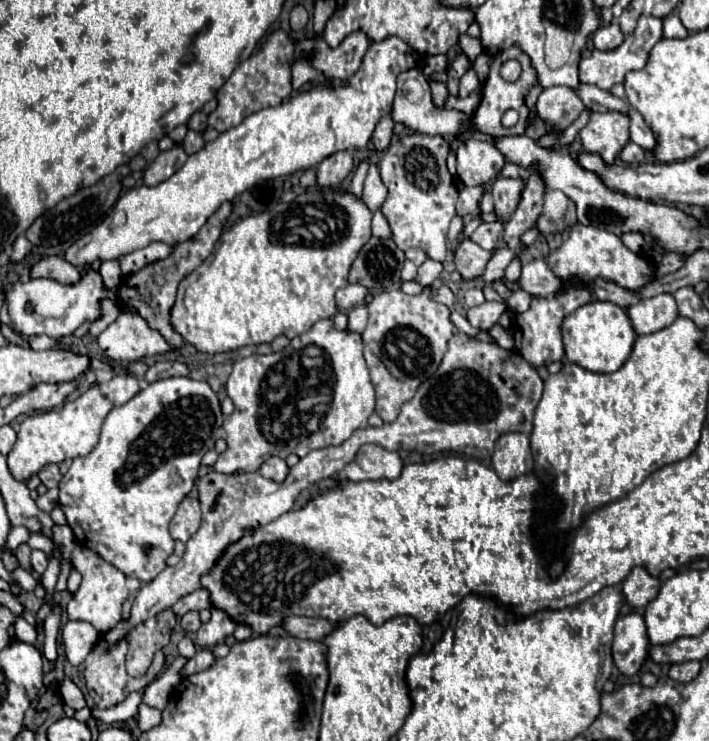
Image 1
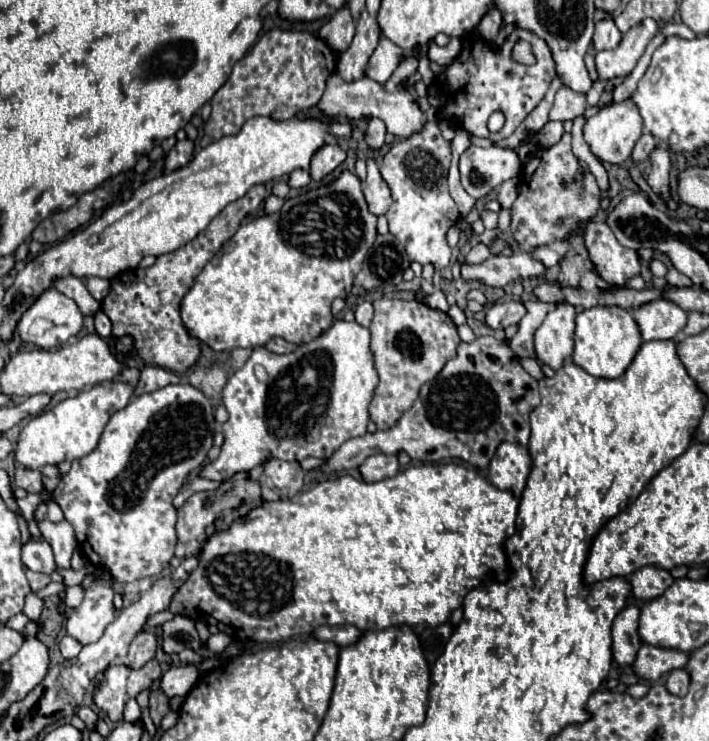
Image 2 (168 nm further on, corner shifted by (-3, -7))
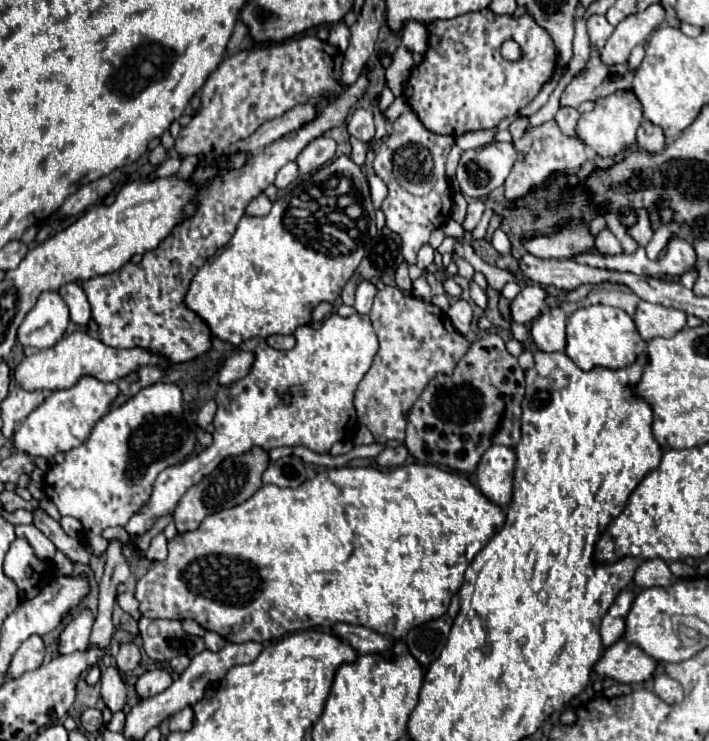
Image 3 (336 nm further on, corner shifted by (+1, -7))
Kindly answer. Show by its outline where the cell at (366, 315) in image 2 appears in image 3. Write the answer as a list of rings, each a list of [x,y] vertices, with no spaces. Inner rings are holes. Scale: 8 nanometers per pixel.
[[[362,280],[358,284],[358,288],[356,288],[356,302],[354,302],[354,308],[356,308],[358,314],[368,314],[370,312],[376,292],[378,292],[378,288],[370,280]]]

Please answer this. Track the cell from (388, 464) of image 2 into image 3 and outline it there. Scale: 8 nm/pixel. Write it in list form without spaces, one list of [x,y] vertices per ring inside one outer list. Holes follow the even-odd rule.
[[[400,444],[398,448],[386,448],[378,458],[376,462],[384,468],[394,468],[394,466],[402,466],[408,458],[408,448],[404,444]]]

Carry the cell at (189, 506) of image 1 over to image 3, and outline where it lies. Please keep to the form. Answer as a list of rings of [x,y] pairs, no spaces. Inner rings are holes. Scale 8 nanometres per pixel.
[[[250,448],[250,452],[244,452],[242,456],[226,458],[218,468],[214,468],[214,472],[210,472],[210,476],[204,476],[198,484],[194,484],[178,502],[174,510],[178,532],[196,530],[208,514],[246,502],[258,488],[262,488],[262,472],[266,470],[266,464],[270,464],[270,456],[264,448]]]

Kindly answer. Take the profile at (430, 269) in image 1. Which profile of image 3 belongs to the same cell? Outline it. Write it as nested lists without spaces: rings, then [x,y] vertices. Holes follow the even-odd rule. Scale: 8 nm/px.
[[[424,244],[424,246],[418,250],[416,266],[418,266],[420,270],[424,270],[432,260],[434,260],[434,248],[432,248],[432,246],[428,246],[428,244]]]

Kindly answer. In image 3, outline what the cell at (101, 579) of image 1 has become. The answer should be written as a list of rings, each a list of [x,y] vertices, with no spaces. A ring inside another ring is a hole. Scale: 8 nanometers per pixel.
[[[82,608],[74,620],[66,624],[58,638],[58,654],[72,654],[76,650],[88,648],[90,630],[94,624],[94,616],[88,608]]]

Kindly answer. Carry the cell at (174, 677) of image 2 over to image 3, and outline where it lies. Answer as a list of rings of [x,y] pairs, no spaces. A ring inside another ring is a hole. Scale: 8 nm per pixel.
[[[148,670],[136,680],[136,694],[140,698],[150,698],[164,692],[172,684],[172,676],[166,670]]]

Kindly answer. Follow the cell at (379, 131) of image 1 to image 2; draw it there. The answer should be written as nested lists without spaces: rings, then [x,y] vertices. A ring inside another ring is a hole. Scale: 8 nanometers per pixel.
[[[370,118],[368,130],[366,130],[366,142],[370,148],[380,150],[384,146],[384,138],[386,138],[386,124],[382,124],[382,120],[378,118]]]

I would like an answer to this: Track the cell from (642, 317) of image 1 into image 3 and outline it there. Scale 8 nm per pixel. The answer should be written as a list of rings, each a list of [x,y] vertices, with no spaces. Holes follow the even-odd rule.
[[[640,302],[638,312],[636,312],[636,328],[640,336],[648,342],[656,336],[670,338],[682,328],[686,328],[686,312],[678,308],[668,308],[662,304],[652,304],[652,302]]]

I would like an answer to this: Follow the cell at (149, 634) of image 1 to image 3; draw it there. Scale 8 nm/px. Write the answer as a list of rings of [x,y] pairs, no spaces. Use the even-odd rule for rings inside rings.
[[[126,642],[120,646],[120,652],[116,656],[116,666],[120,672],[130,672],[140,664],[140,650],[136,644]]]

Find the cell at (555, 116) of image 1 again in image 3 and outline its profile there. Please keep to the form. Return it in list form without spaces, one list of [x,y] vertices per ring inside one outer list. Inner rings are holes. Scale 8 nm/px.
[[[598,54],[590,56],[584,66],[584,72],[576,74],[566,90],[562,92],[560,104],[578,108],[586,100],[598,100],[610,96],[618,90],[630,90],[634,80],[634,72],[630,70],[628,62],[624,64],[602,64]]]

